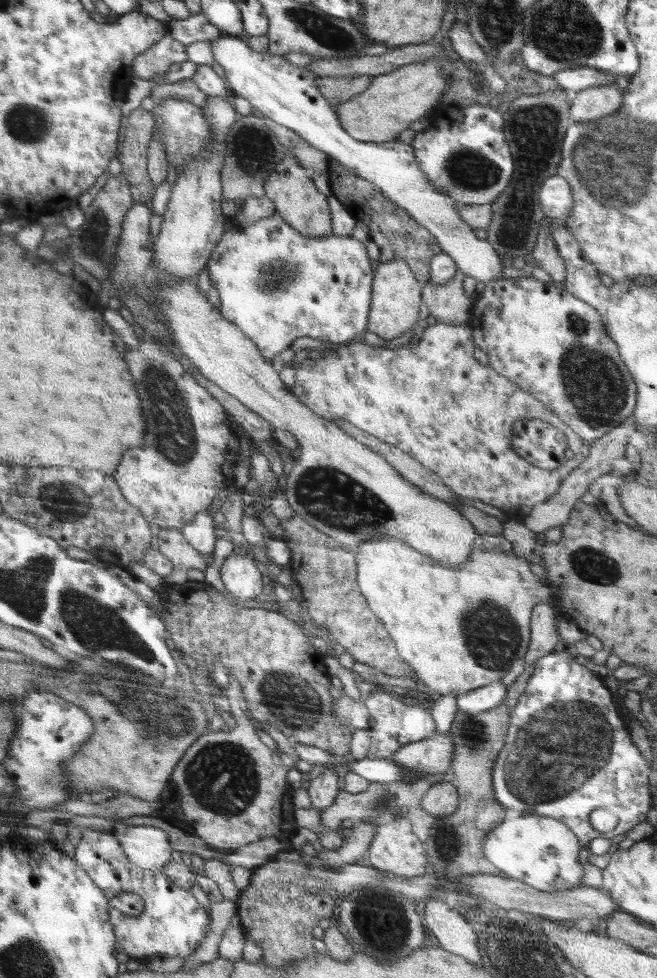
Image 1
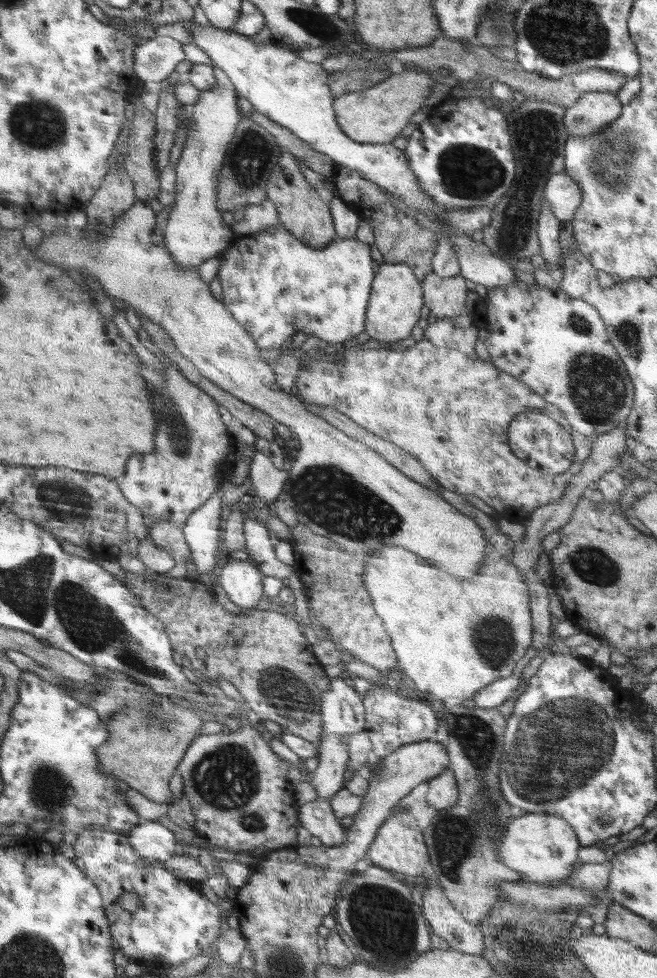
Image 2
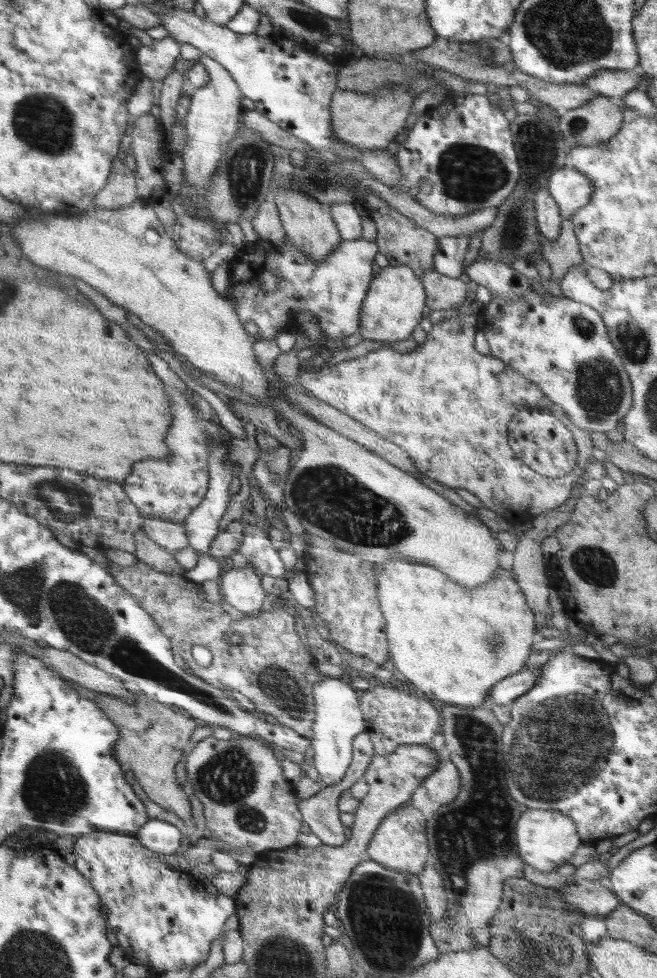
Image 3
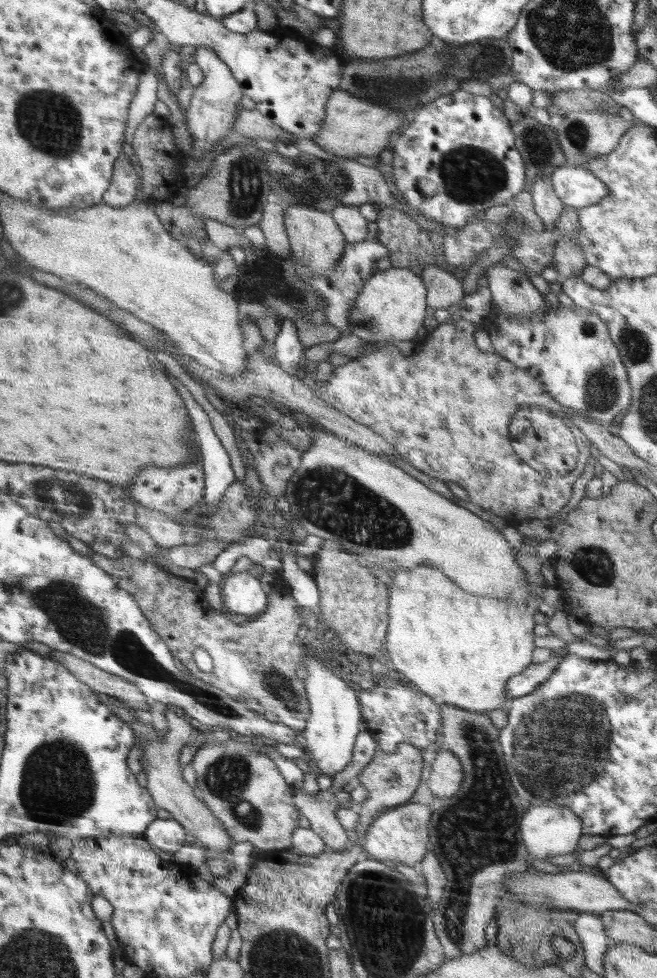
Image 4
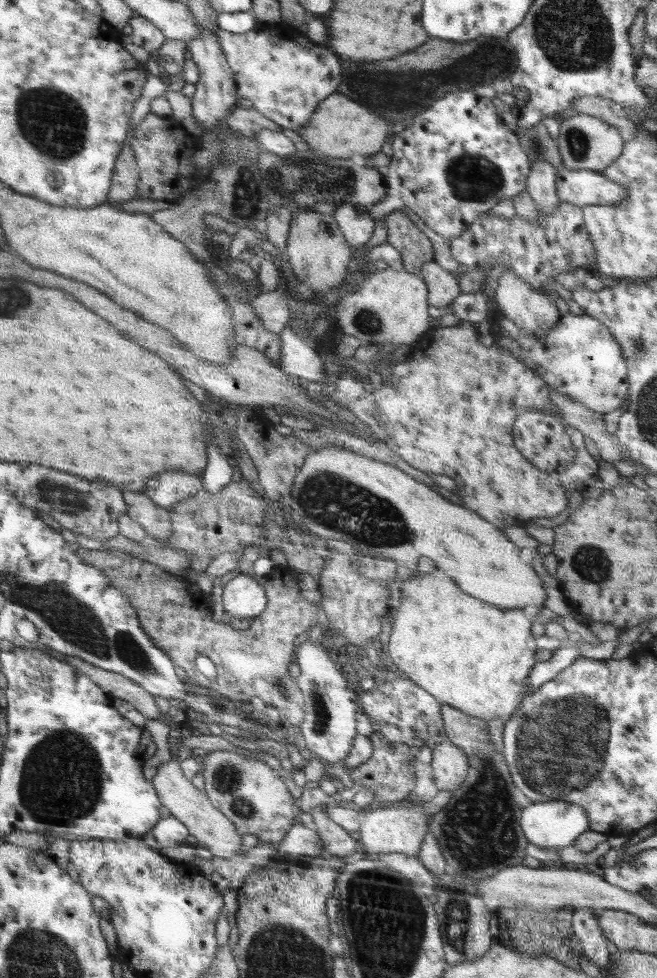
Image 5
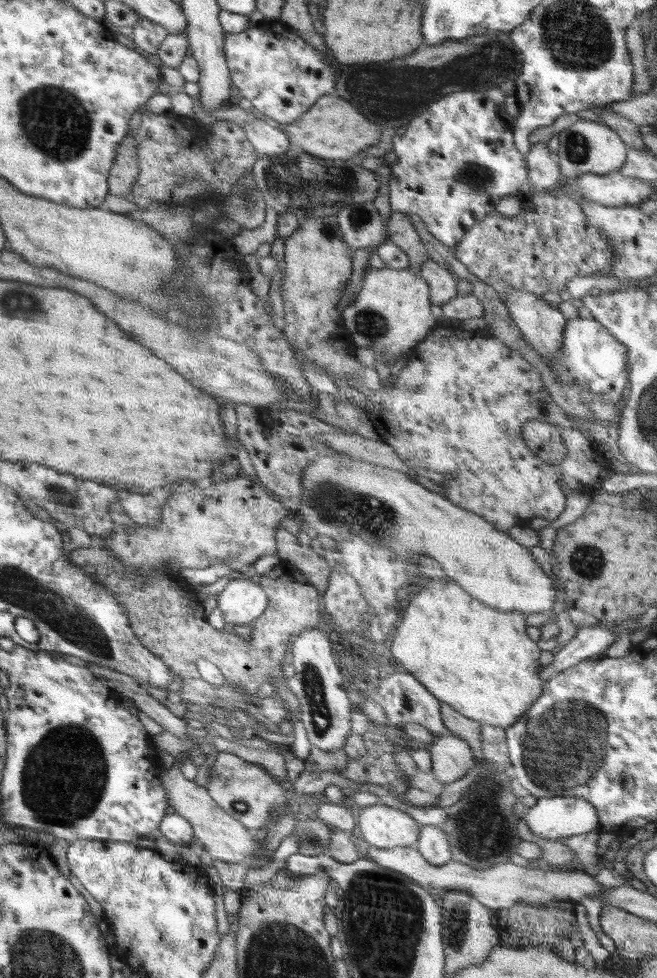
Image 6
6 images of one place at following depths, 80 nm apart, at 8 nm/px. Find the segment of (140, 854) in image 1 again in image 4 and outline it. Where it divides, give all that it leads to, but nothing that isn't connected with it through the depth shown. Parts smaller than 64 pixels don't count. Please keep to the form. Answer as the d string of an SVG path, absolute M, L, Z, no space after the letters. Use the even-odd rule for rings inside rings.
M155 818L150 825L147 826L146 832L141 835L152 846L160 848L166 852L174 852L182 847L184 838L184 828L178 824L176 819L160 819Z

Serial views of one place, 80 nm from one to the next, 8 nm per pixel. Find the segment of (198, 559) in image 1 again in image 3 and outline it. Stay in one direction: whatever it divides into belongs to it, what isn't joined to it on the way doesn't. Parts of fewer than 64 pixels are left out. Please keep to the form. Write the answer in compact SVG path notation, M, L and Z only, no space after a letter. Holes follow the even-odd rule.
M144 516L141 529L147 539L158 545L161 550L165 549L171 556L188 546L182 522Z

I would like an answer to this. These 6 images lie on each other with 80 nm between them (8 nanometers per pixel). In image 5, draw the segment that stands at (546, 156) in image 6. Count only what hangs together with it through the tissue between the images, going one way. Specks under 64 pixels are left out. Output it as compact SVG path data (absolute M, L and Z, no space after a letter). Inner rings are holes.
M536 161L529 166L527 188L539 209L539 214L551 214L553 208L561 203L555 191L555 180L559 168L546 161Z

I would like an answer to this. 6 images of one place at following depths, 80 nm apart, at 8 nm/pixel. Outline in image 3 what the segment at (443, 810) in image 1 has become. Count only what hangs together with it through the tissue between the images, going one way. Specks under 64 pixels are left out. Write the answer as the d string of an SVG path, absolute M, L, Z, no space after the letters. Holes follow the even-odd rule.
M439 757L437 769L423 780L422 786L432 802L451 803L460 791L459 770L449 758Z

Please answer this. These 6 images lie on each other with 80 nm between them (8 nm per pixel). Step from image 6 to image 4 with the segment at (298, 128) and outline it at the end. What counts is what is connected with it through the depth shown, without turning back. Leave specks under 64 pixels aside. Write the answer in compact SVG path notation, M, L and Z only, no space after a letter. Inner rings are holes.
M338 89L328 98L321 132L313 138L313 141L338 158L353 159L355 156L360 156L368 161L378 157L386 149L392 132L402 129L402 118L402 111L394 110L388 105L354 98L348 92Z

